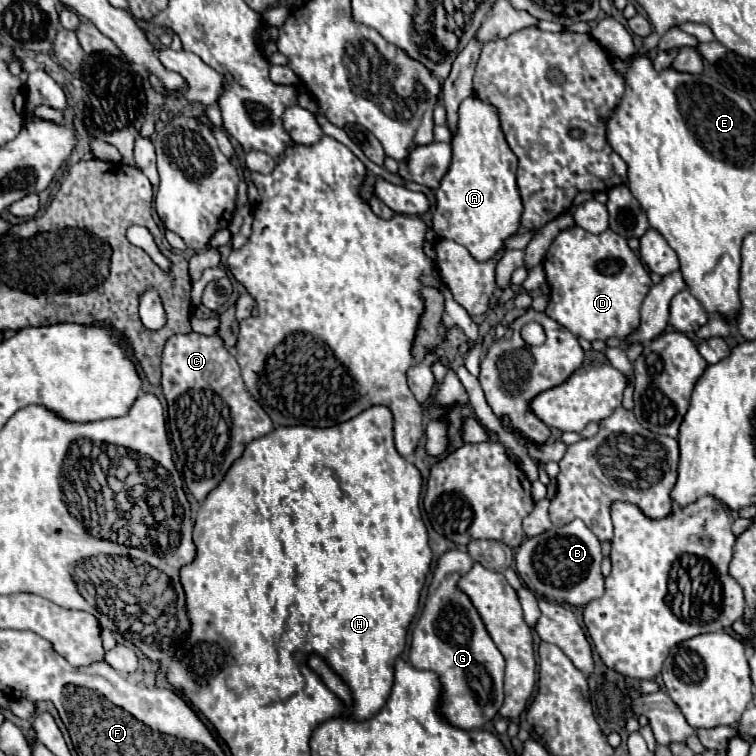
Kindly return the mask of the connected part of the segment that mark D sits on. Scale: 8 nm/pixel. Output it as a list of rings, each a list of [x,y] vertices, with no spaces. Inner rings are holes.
[[[571,226],[559,232],[545,254],[543,270],[551,288],[545,314],[589,342],[611,336],[623,340],[631,334],[639,324],[641,304],[653,286],[637,254],[613,230],[591,234]]]

